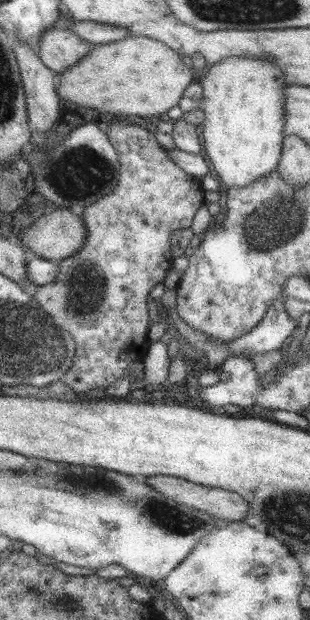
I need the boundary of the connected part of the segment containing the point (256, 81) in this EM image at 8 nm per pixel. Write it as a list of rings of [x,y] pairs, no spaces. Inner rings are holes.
[[[227,57],[206,68],[202,87],[202,155],[222,187],[246,187],[277,166],[284,139],[284,72],[250,57]]]

